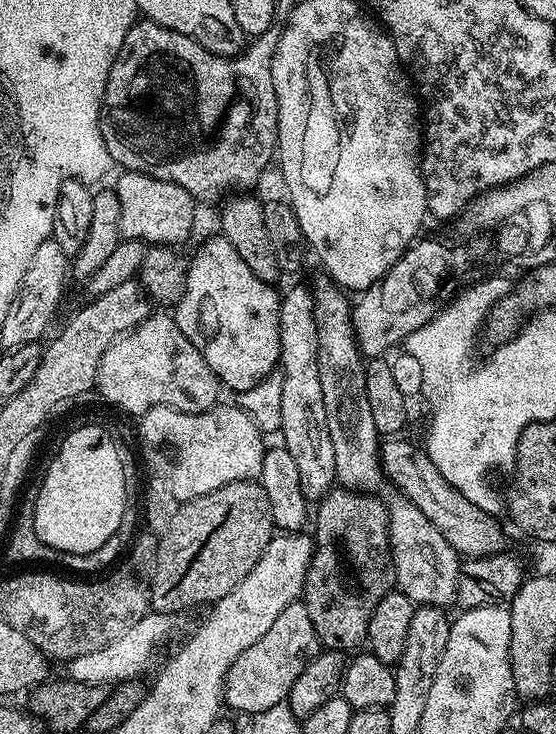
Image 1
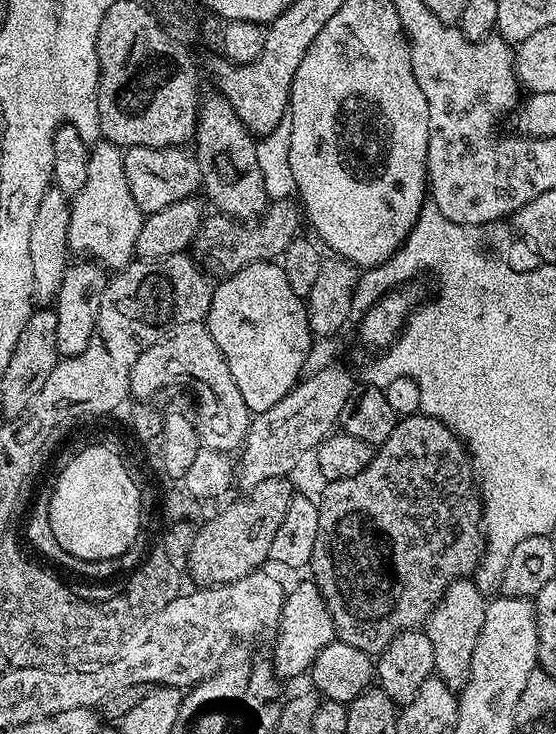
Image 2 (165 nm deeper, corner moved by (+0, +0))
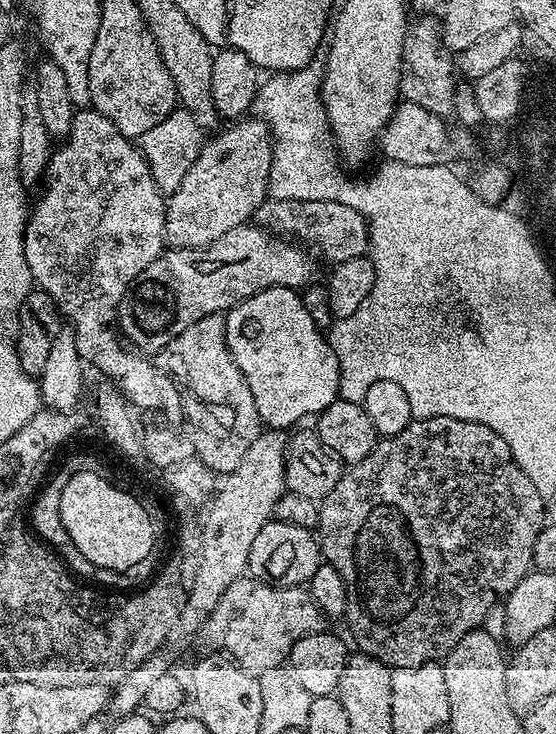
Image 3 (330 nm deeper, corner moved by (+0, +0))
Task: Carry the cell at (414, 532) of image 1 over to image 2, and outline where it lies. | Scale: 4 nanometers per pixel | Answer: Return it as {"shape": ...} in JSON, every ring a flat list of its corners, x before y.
{"shape":[[468,578,455,580,444,591,444,597,437,602,436,609,428,615,426,631,430,638,430,646,434,646,435,673,453,690,468,685,474,646,478,646,484,622,486,622,486,597,478,590,476,583]]}

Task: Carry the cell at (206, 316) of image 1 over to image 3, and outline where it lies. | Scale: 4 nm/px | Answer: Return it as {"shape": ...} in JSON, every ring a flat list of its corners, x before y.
{"shape":[[267,288,245,300,239,300,224,316,226,342,238,370,254,394,261,425,272,430,288,430,299,420,315,417,326,410,340,396,340,367,327,335,310,316,310,311,295,288]]}

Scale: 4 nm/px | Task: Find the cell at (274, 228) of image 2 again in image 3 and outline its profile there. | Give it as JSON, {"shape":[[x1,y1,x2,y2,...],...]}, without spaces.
{"shape":[[266,198,258,206,254,220,267,232,285,237,299,244,313,257,321,261,324,259,328,266,358,258,368,251,368,221,358,210,354,210,354,206,346,206,342,202,302,202]]}

